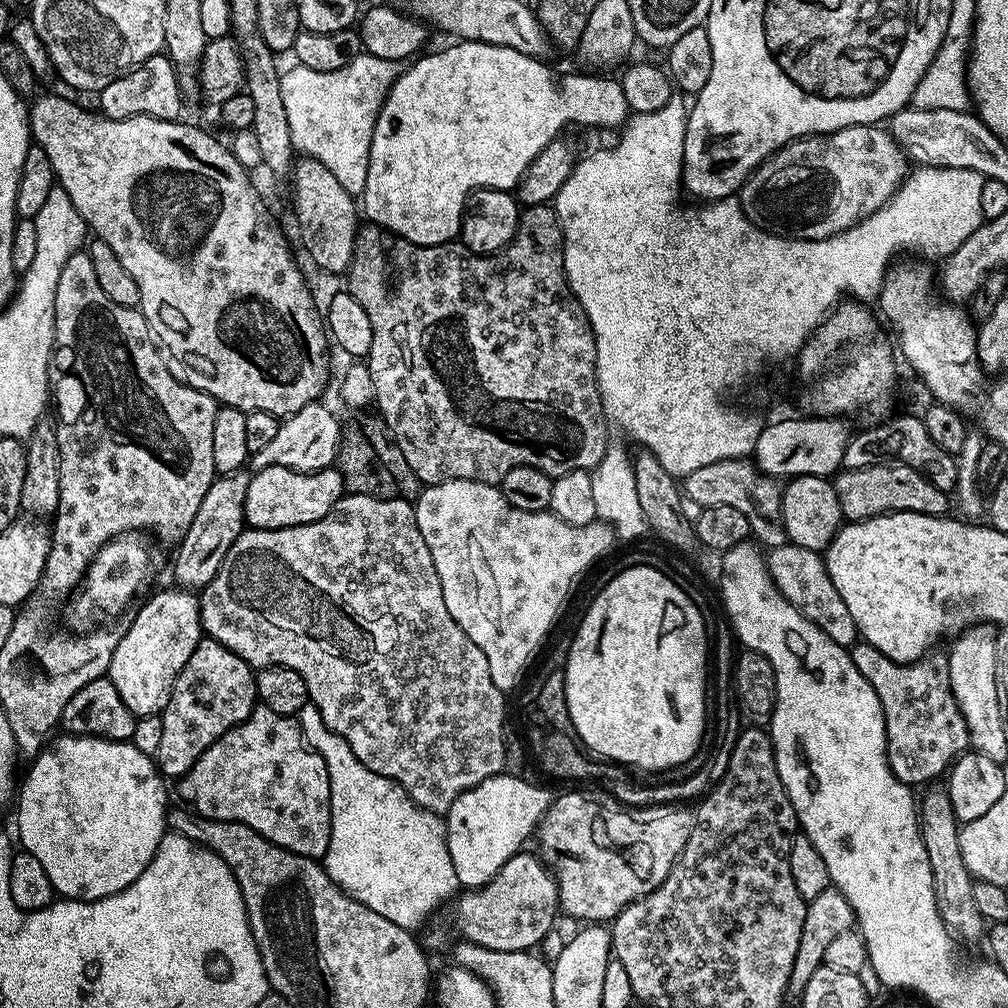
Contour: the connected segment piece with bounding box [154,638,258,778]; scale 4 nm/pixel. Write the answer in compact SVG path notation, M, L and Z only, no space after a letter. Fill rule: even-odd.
M201 639L194 654L190 654L190 662L178 674L170 702L160 716L162 742L154 757L160 775L185 776L200 755L245 720L257 704L256 672L252 665L217 640Z

